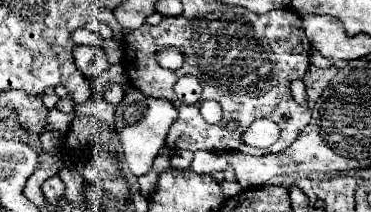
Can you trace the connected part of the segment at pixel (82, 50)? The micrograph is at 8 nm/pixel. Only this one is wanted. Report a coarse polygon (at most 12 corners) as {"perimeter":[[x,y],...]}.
{"perimeter":[[88,45],[74,49],[74,61],[84,77],[110,69],[104,51]]}

